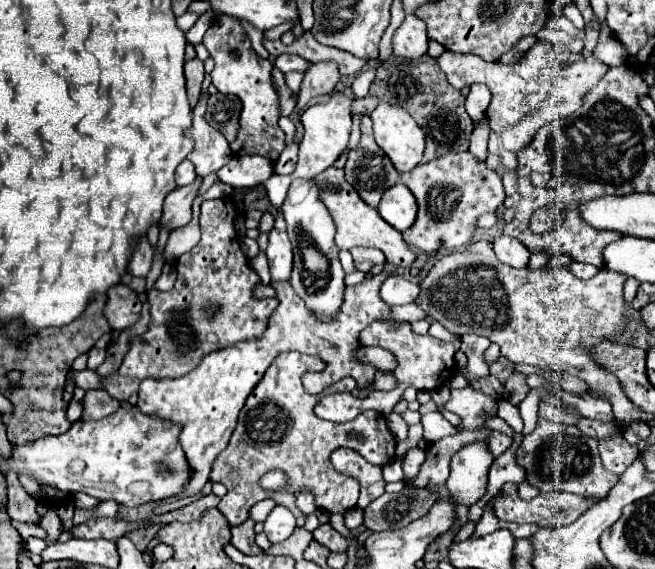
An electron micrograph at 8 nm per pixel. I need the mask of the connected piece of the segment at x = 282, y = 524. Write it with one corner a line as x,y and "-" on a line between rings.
276,506
264,520
264,534
272,544
284,542
294,532
294,528
296,528
296,520
292,512
284,506

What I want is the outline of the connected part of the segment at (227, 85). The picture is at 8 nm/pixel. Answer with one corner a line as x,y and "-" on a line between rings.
230,16
216,18
212,26
206,30
202,44
206,46
208,54
216,62
212,70
212,84
220,92
236,94
244,106
244,112
240,114
240,130
238,130
236,140
230,144
230,150
234,152
234,156
246,156
246,154
264,156
266,160
270,160
274,168
286,142
284,142
284,132
278,126
280,100
278,100
278,92
272,80
272,68
274,68
272,62
258,58
240,22

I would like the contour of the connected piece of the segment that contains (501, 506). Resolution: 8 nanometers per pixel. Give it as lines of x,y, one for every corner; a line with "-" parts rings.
508,482
500,488
498,492
498,498
496,502
492,504
494,508
494,514
498,520
508,520
508,522
528,522
528,524
538,524
540,528
562,528
562,526
568,526
572,524
580,514
584,514
592,504
596,504
596,500
588,500
584,496
578,496
578,494
568,494
568,492
548,492
548,494
540,494
532,500
522,500
518,496
518,486

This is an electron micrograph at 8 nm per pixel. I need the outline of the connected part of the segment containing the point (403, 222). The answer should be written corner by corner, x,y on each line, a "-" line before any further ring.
402,182
394,184
382,194
376,210
390,226
400,232
408,230
416,220
416,200

